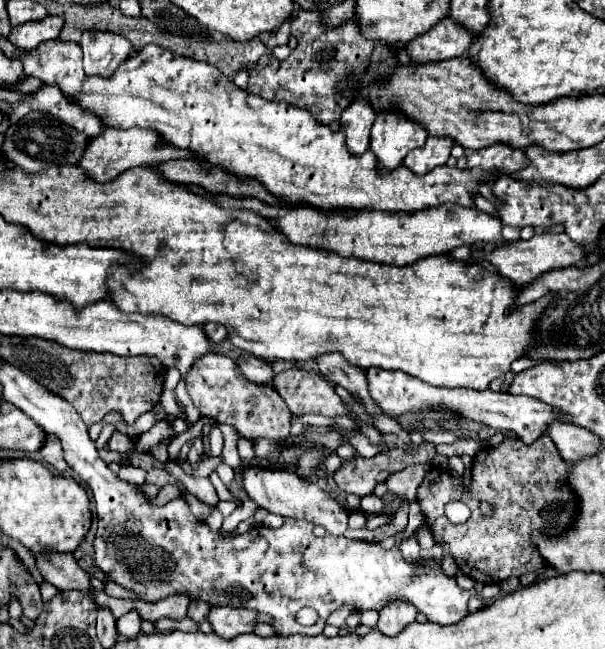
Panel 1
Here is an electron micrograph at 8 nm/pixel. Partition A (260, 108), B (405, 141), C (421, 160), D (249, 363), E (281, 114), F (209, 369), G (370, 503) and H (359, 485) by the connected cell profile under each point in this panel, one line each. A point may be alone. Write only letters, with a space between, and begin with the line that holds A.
A E
B
C
D
F
G
H

